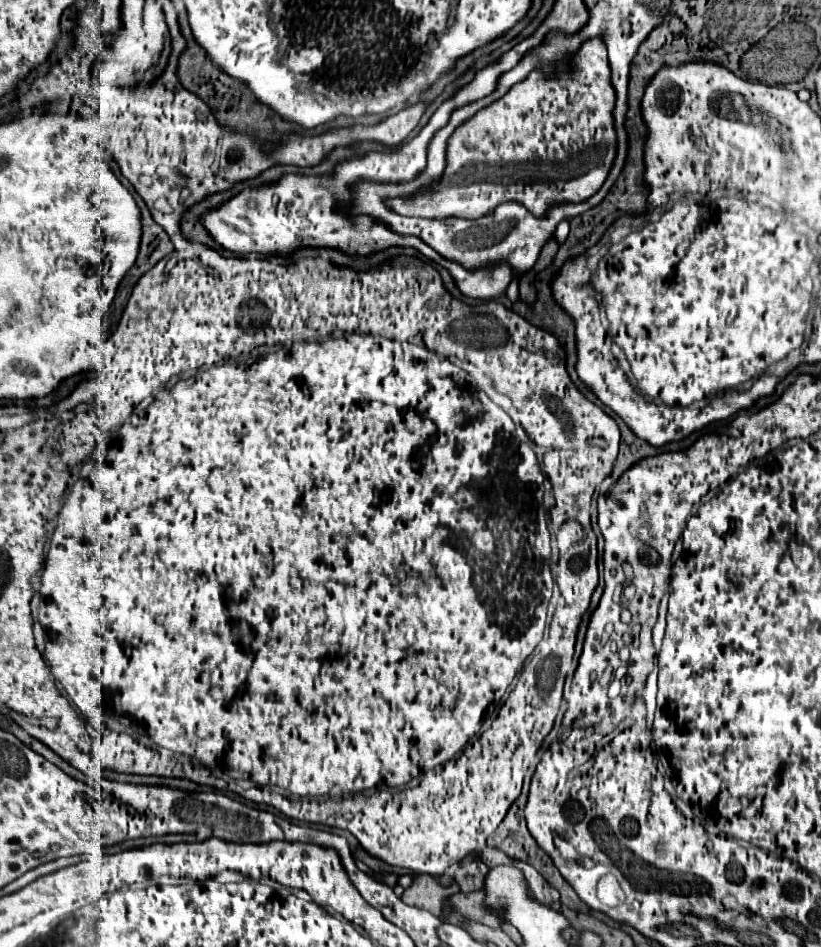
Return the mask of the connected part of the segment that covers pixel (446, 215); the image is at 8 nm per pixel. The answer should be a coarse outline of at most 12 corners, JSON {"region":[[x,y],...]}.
{"region":[[608,49],[466,119],[404,217],[582,203],[618,149]]}

